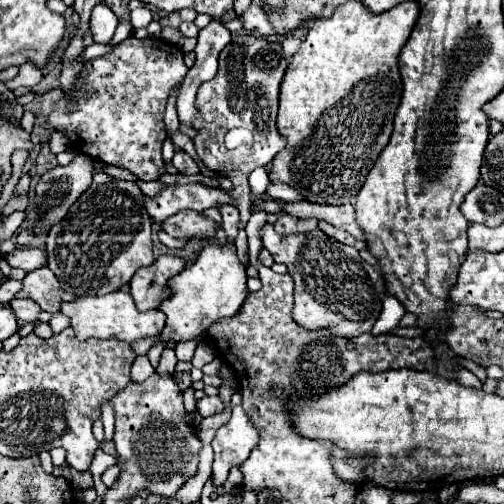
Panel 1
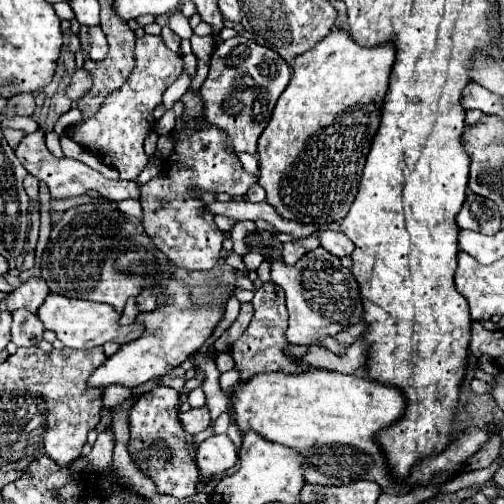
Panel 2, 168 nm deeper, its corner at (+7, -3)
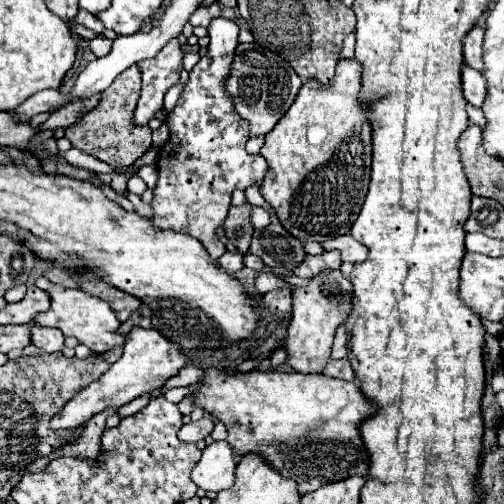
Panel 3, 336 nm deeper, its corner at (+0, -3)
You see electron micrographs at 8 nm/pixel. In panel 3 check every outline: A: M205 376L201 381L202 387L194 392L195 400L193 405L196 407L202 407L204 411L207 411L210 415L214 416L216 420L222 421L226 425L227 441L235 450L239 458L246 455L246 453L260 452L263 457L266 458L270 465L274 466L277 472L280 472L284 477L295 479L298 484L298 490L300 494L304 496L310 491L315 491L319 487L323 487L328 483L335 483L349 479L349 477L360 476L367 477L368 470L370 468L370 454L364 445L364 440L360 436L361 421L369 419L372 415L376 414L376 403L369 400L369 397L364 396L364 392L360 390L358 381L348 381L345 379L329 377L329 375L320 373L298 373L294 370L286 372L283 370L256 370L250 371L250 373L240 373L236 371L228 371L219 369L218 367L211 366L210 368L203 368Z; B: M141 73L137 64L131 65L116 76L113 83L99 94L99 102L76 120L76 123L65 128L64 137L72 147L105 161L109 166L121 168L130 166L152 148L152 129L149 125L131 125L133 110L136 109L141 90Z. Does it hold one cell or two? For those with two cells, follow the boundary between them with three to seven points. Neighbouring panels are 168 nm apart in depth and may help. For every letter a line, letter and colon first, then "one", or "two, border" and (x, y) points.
A: one
B: one

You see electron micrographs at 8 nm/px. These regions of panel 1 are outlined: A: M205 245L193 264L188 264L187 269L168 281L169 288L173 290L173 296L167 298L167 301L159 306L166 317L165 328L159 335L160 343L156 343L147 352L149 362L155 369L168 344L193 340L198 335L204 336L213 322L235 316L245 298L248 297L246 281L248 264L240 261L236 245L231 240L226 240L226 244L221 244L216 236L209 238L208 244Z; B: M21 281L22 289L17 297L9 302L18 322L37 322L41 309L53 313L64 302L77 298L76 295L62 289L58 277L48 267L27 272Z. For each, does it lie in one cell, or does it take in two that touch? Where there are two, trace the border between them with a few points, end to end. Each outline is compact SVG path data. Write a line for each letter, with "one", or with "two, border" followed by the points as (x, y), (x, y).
A: one
B: two, border (17, 297), (31, 298), (41, 308)

